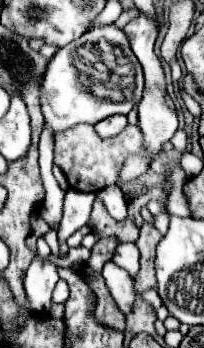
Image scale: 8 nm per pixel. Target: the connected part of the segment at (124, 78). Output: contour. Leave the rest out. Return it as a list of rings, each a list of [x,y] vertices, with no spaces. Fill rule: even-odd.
[[[113,26],[95,28],[93,32],[83,34],[81,38],[73,40],[71,44],[63,46],[49,62],[43,84],[41,84],[41,108],[43,116],[49,124],[49,128],[55,132],[61,132],[65,128],[71,128],[79,122],[85,124],[97,124],[99,120],[113,116],[113,114],[129,114],[133,108],[137,108],[139,100],[143,98],[143,66],[137,62],[137,56],[131,52],[131,46],[127,42],[127,36],[123,30],[117,30]],[[101,40],[107,40],[111,44],[121,44],[121,74],[109,74],[107,80],[105,74],[101,80],[95,78],[95,62],[99,62],[97,44]]]

